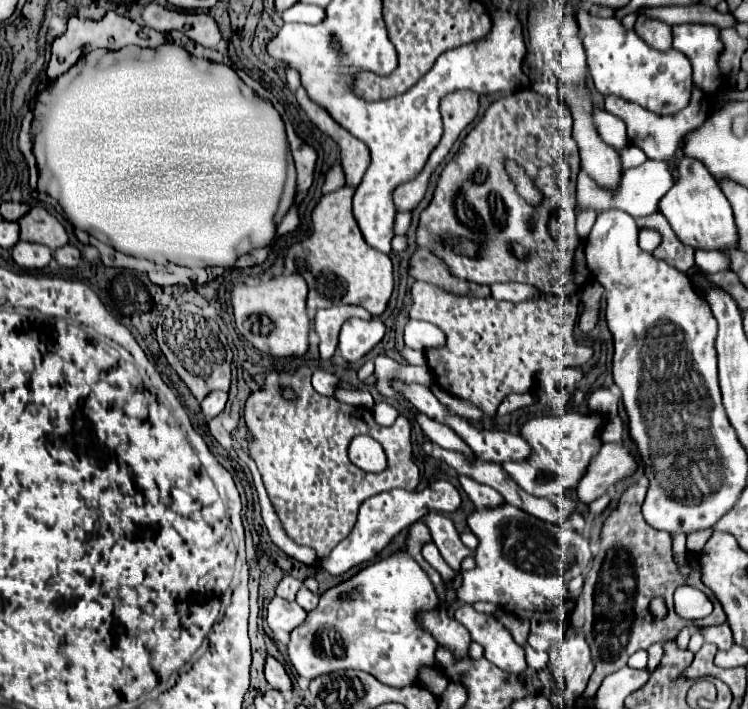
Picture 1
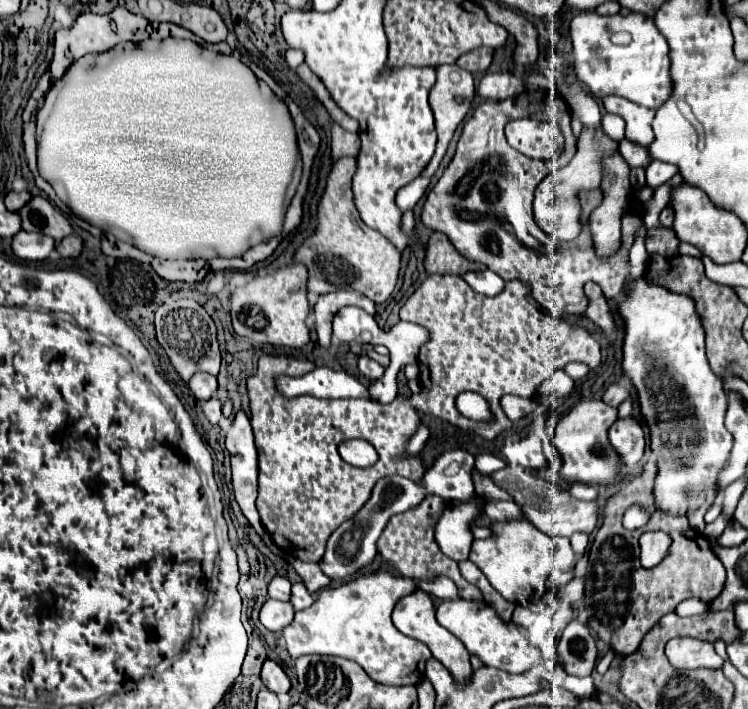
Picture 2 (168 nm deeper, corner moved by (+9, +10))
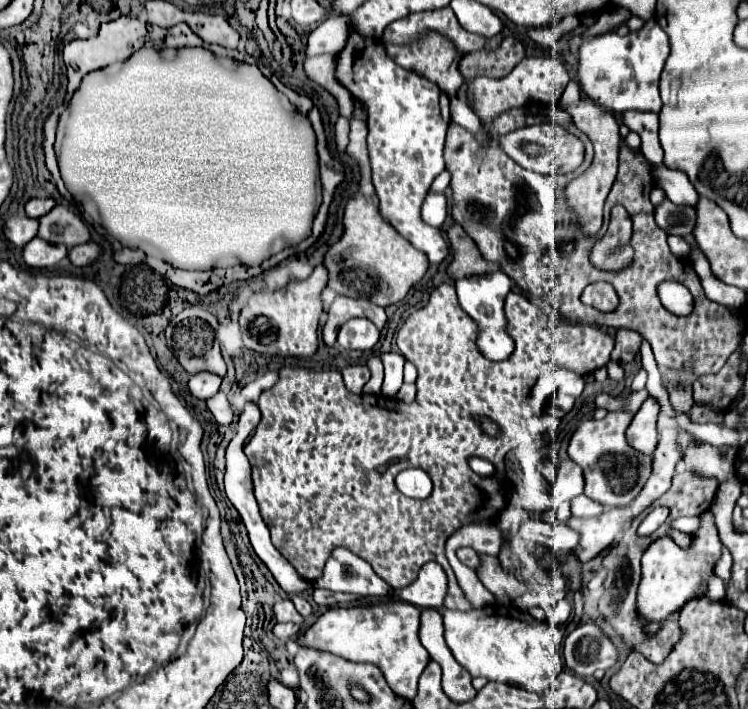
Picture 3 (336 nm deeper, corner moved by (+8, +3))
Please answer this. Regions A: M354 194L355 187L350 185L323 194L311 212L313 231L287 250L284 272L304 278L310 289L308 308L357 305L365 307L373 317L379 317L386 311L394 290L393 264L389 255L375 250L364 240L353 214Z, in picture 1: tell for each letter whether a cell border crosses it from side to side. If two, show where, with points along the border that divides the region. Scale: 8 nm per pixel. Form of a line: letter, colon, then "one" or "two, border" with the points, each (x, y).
A: one

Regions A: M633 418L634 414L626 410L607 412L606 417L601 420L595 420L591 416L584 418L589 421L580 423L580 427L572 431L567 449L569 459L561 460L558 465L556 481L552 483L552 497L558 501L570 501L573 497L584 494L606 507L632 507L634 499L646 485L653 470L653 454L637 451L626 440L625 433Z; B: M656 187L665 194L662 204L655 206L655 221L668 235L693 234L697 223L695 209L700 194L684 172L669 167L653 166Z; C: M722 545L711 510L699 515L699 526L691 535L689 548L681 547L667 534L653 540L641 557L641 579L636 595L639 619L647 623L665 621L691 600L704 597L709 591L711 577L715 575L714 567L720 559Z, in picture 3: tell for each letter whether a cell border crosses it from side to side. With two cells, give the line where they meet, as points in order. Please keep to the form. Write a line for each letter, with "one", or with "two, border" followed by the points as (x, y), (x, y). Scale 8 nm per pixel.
A: two, border (569, 459), (582, 471), (584, 480), (583, 493)
B: two, border (665, 198), (678, 205), (694, 206)
C: one

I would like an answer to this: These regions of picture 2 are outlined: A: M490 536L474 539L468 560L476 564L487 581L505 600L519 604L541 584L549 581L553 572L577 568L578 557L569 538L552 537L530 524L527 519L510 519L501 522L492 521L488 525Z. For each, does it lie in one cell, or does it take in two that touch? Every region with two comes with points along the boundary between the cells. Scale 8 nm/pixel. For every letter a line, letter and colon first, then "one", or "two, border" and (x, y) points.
A: one

